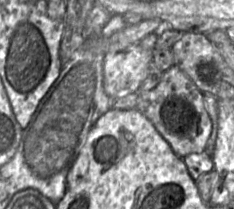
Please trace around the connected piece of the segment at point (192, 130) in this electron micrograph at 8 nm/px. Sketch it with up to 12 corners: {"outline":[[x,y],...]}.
{"outline":[[182,70],[138,92],[136,110],[184,159],[204,152],[212,122]]}

